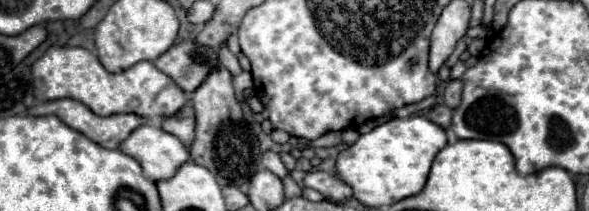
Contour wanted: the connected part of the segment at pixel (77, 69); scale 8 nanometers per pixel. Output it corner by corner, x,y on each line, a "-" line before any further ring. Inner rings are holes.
49,47
41,59
33,63
33,85
35,85
35,97
39,101
51,101
51,99
77,99
85,103
95,115
107,117
107,115
117,115
117,113
135,113
143,119
155,119
155,117
169,117
177,115
181,107
187,103
187,93
169,79
163,71
159,71
151,61
139,61
133,67
129,67
123,73
109,73
105,67
99,63
97,55
83,49
83,47

